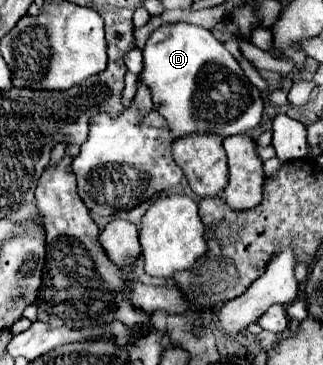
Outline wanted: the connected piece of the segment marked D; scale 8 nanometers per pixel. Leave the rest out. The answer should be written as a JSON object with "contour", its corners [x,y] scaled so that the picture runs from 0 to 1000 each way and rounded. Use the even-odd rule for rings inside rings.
{"contour":[[[545,60],[495,71],[458,104],[433,219],[464,241],[477,301],[520,334],[533,384],[588,367],[724,373],[786,351],[817,301],[811,258],[755,208],[743,175],[638,77]]]}

